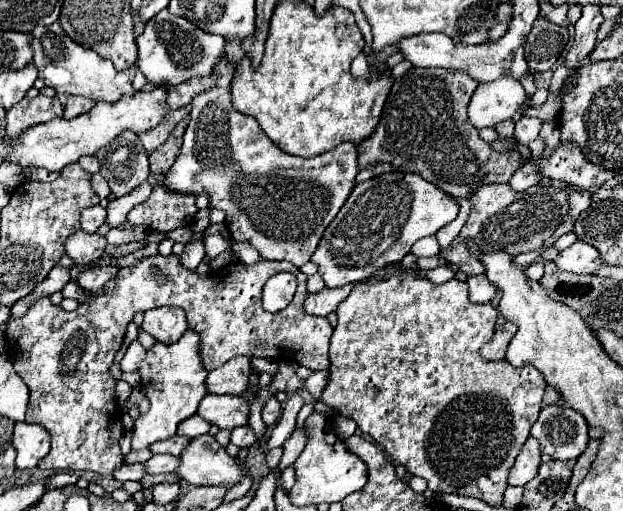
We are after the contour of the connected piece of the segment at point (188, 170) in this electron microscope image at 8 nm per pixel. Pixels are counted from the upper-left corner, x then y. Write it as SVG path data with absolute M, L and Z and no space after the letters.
M225 55L217 61L213 73L219 75L217 85L193 99L189 113L191 121L183 135L179 155L165 175L157 175L157 181L161 181L165 189L171 189L173 193L209 195L211 207L221 209L225 213L225 225L235 243L247 241L263 255L263 259L289 261L295 267L301 267L311 259L323 237L323 231L333 221L335 213L339 213L341 205L355 187L355 175L359 173L357 149L351 143L341 143L333 151L321 153L311 159L289 155L277 149L277 145L273 145L273 141L269 141L269 137L261 133L261 127L253 117L245 117L233 109L229 87L233 77L233 65L225 59Z

